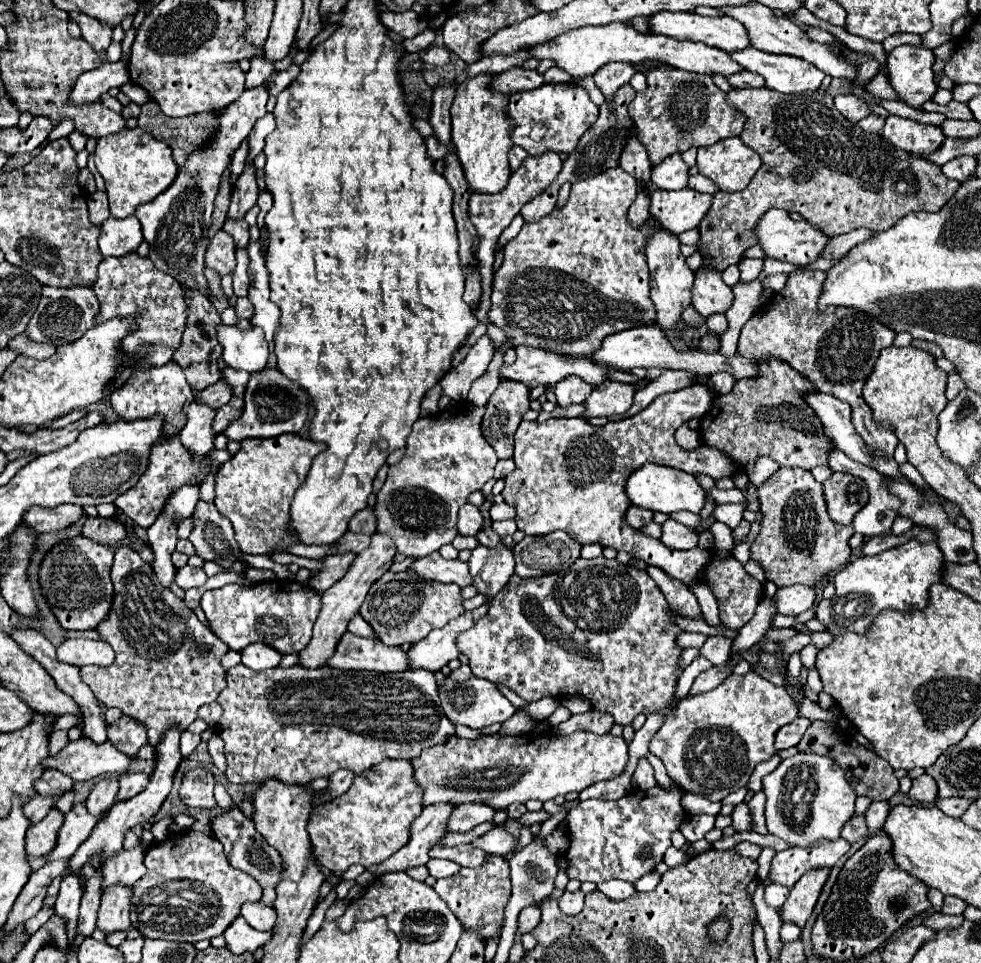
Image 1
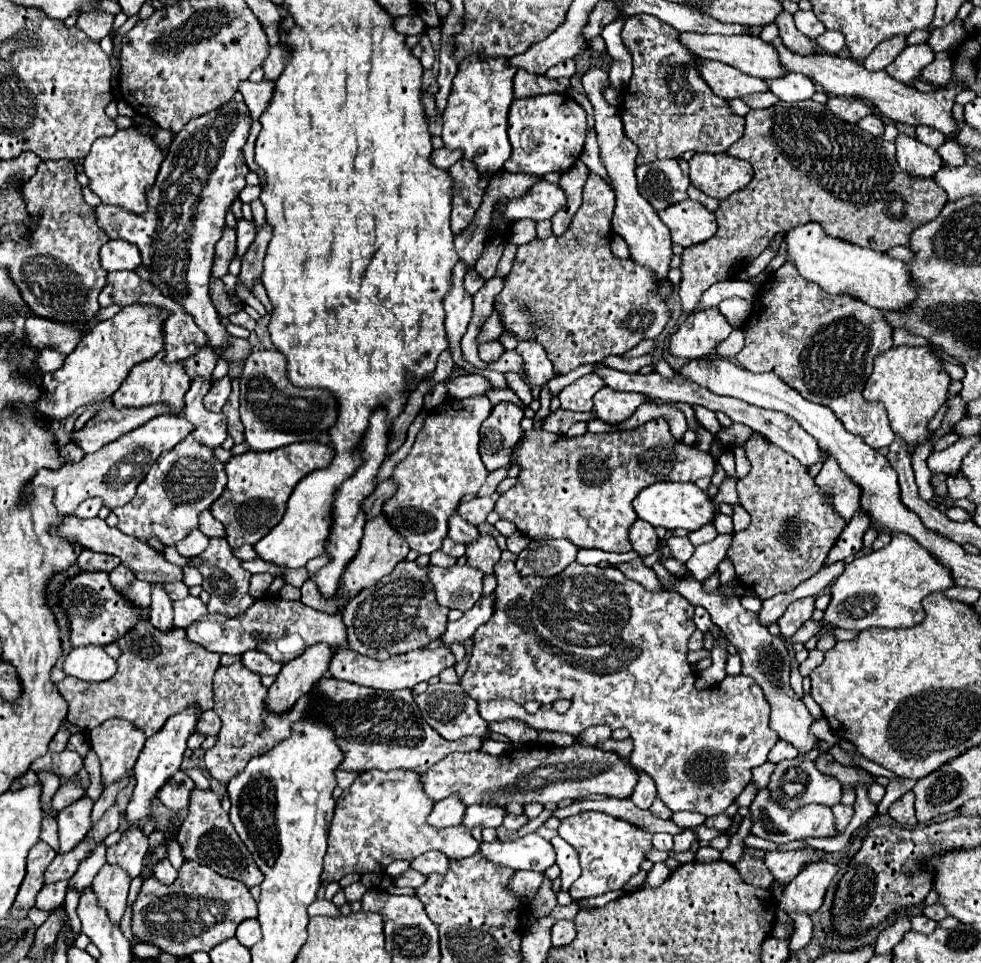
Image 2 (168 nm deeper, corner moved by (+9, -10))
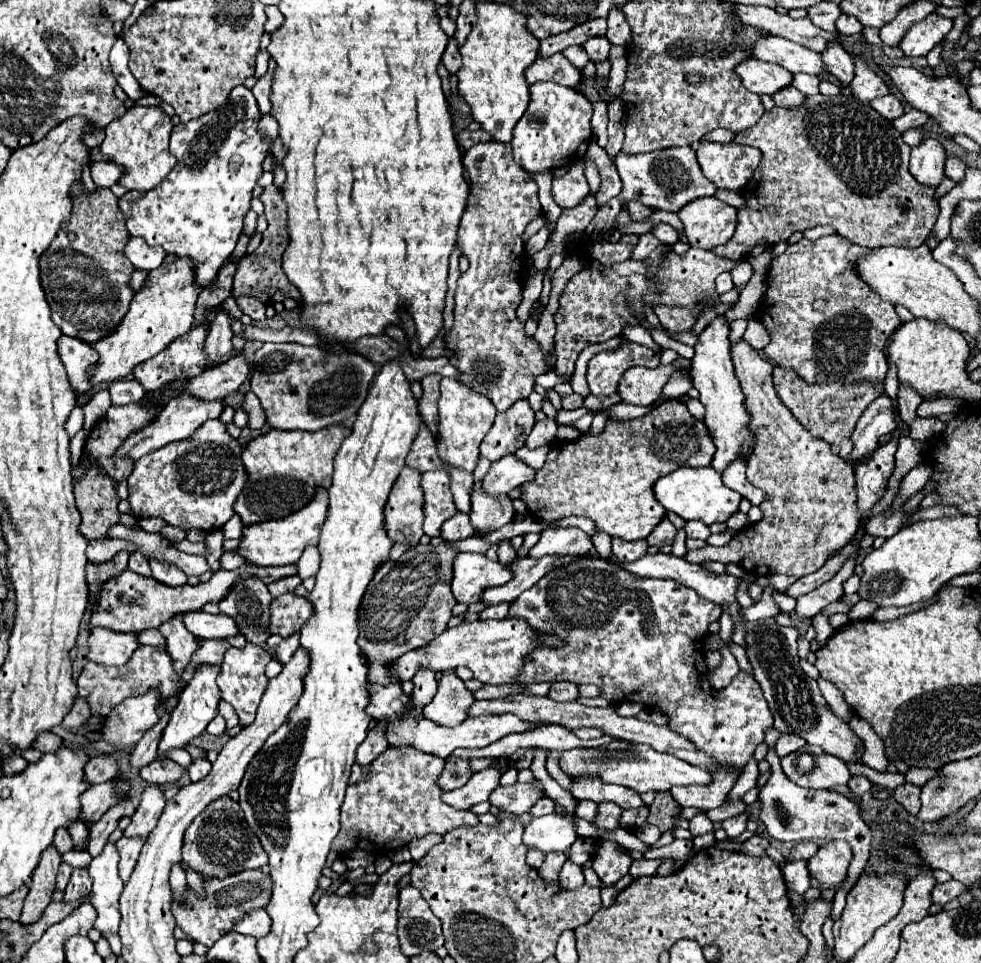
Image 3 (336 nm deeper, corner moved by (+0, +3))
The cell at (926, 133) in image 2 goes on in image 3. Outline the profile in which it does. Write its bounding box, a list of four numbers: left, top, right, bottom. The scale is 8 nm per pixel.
[892,109,930,133]

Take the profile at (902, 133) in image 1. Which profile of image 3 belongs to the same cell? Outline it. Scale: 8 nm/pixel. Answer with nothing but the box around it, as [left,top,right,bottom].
[910,139,946,185]

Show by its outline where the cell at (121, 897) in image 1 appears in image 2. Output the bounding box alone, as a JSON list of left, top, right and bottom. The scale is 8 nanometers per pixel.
[93,864,131,924]

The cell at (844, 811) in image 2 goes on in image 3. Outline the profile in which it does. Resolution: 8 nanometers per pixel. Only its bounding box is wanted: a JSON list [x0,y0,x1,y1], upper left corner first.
[848,775,872,797]

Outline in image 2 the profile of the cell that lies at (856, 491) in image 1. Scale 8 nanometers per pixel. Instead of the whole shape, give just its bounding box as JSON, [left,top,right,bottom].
[815,456,859,522]

